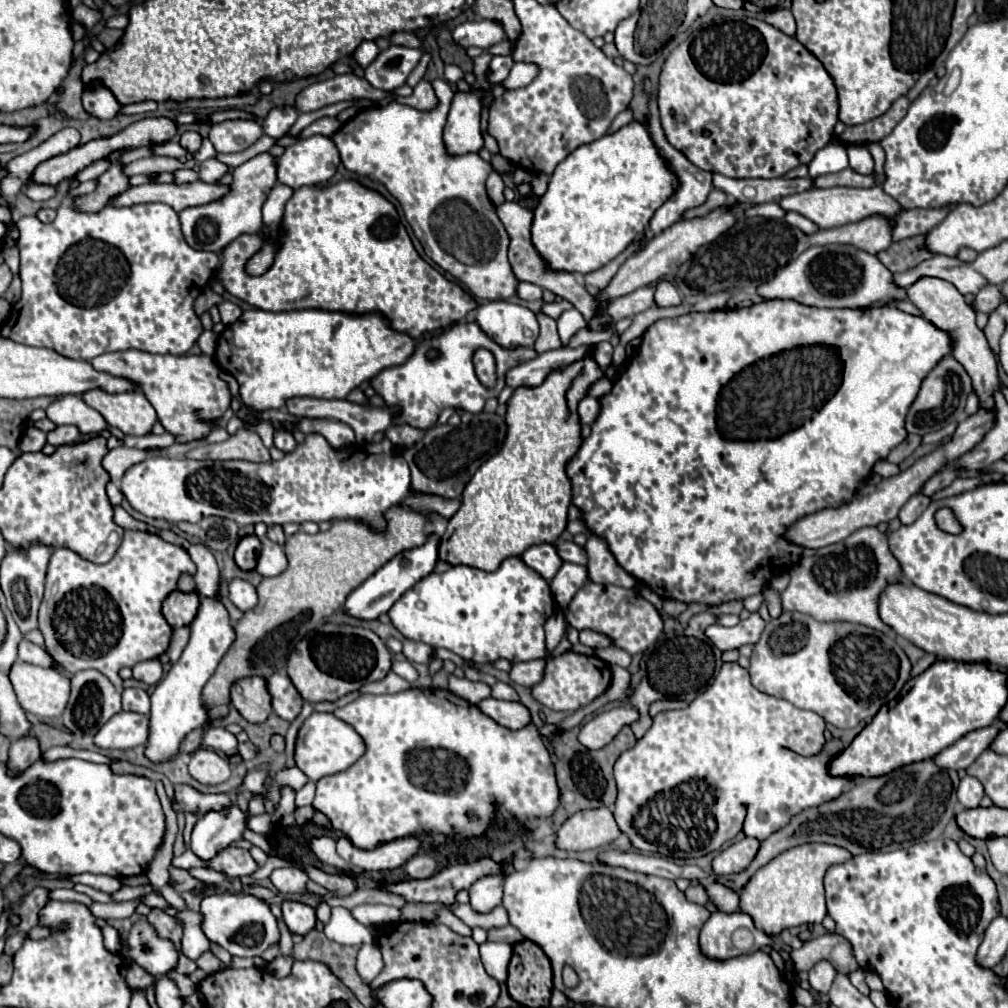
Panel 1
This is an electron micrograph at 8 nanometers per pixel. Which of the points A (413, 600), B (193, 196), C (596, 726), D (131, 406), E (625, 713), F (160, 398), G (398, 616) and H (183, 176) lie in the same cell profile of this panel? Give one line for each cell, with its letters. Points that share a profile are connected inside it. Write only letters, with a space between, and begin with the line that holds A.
A G
B
C E
D
F
H

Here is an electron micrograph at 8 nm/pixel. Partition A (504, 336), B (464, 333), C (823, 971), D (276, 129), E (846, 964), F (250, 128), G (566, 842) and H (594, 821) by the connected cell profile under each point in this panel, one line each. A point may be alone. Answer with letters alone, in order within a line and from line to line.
A
B
C
D
E
F
G H

